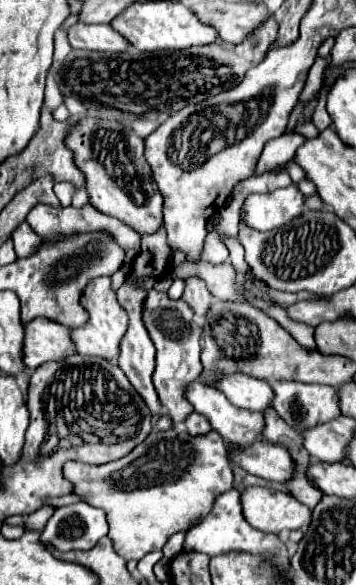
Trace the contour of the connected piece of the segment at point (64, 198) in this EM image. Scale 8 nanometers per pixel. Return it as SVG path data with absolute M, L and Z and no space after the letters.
M57 182L57 184L55 184L55 194L57 194L57 198L59 198L59 202L61 202L63 206L69 206L69 204L71 204L73 192L75 192L73 182Z

